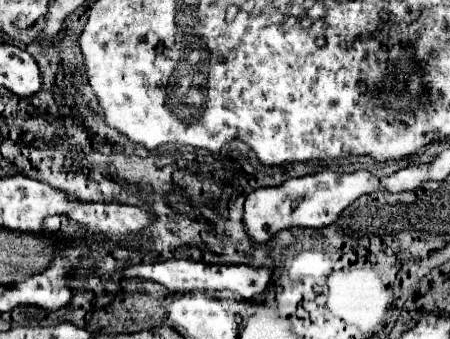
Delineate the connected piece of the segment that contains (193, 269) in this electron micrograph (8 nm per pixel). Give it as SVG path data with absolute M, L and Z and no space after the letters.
M168 259L168 261L152 263L152 265L140 263L140 265L130 265L128 269L124 269L124 277L148 279L148 281L160 283L172 293L176 291L232 291L232 293L242 295L242 299L252 299L254 295L262 293L270 281L270 273L272 271L264 267L254 269L250 265L206 265L206 263L198 263L192 259Z

